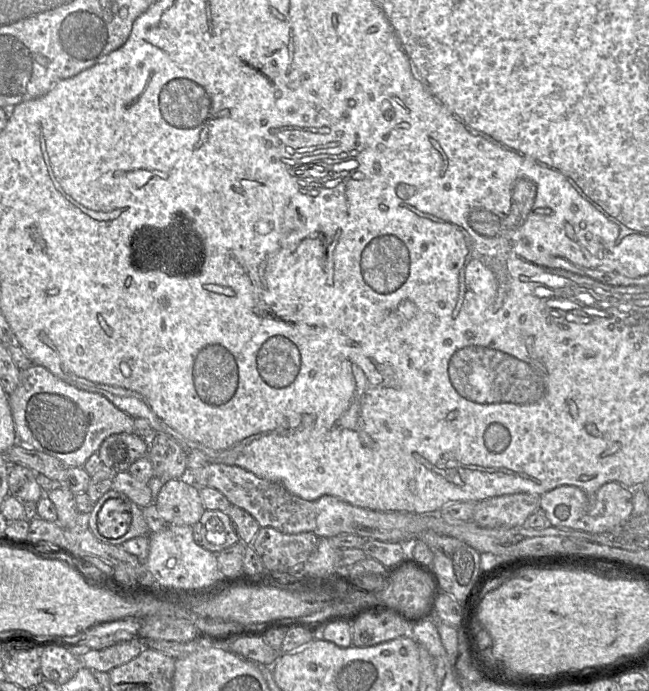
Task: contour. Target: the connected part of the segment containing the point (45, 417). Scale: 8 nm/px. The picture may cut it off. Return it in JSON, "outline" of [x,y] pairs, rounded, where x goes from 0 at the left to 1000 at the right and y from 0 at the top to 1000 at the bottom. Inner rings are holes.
{"outline":[[[57,527],[31,537],[28,557],[12,577],[28,641],[76,657],[106,676],[128,676],[169,630],[208,625],[206,606],[162,573],[109,557]]]}

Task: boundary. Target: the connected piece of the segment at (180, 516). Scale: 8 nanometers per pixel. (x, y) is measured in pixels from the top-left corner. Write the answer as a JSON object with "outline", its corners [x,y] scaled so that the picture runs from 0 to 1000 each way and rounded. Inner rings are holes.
{"outline":[[[287,689],[254,698],[237,728],[245,745],[268,761],[297,761],[316,740],[307,705]]]}

